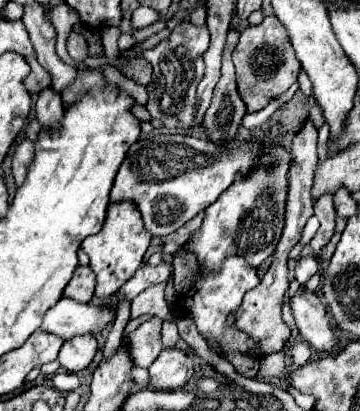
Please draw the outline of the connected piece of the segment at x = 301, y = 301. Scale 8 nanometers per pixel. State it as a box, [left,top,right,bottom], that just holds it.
[290,286,336,350]

